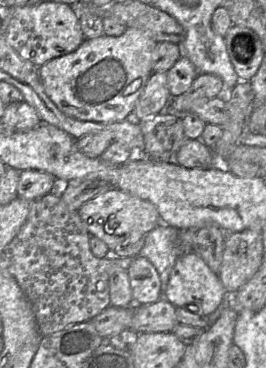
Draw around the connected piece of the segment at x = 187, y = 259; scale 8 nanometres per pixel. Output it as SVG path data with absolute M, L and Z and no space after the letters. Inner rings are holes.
M188 251L181 254L175 262L163 298L175 307L185 308L194 314L209 316L224 304L227 294L219 276L198 254Z

